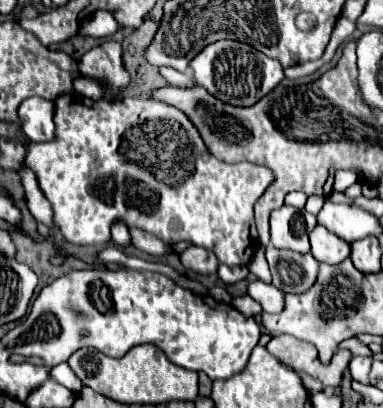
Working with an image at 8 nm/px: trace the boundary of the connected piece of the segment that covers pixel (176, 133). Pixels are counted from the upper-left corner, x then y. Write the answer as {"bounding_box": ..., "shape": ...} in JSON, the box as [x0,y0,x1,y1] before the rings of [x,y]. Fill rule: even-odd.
{"bounding_box":[25,93,273,265],"shape":[[[75,93],[73,95],[61,95],[55,101],[53,121],[55,121],[55,139],[47,141],[47,143],[27,141],[25,143],[25,163],[29,167],[33,167],[33,171],[37,173],[41,189],[43,189],[45,197],[49,199],[49,203],[53,207],[53,223],[55,223],[55,227],[59,227],[59,231],[63,233],[63,237],[69,243],[77,243],[77,245],[107,245],[107,243],[111,243],[111,225],[113,225],[113,221],[123,221],[129,227],[139,227],[139,229],[151,233],[151,235],[157,235],[167,245],[175,245],[179,241],[187,241],[191,245],[199,245],[199,247],[205,247],[209,251],[215,251],[219,261],[225,263],[225,265],[247,265],[251,261],[251,257],[255,255],[255,251],[259,247],[253,205],[265,193],[265,187],[273,181],[273,175],[271,175],[271,171],[267,167],[253,165],[253,163],[227,165],[227,163],[215,159],[207,151],[203,141],[199,137],[193,137],[193,133],[199,133],[199,131],[195,129],[195,125],[189,121],[189,117],[183,111],[179,111],[173,105],[167,105],[167,103],[161,103],[161,101],[153,101],[153,99],[105,97],[105,99],[93,101],[93,99],[81,97],[81,95],[75,95]],[[181,173],[189,175],[189,195],[187,193],[179,193],[181,187],[183,187]]]}

